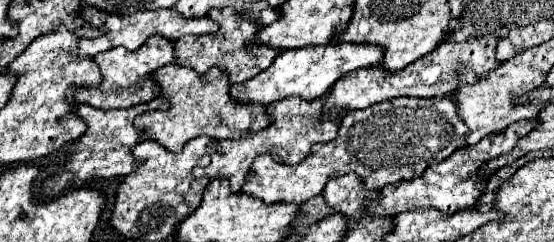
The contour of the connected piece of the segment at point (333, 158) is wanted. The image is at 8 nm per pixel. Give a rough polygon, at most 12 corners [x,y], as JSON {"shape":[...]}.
{"shape":[[392,98],[346,114],[296,166],[258,156],[240,192],[300,206],[330,176],[368,190],[464,146],[454,102]]}

